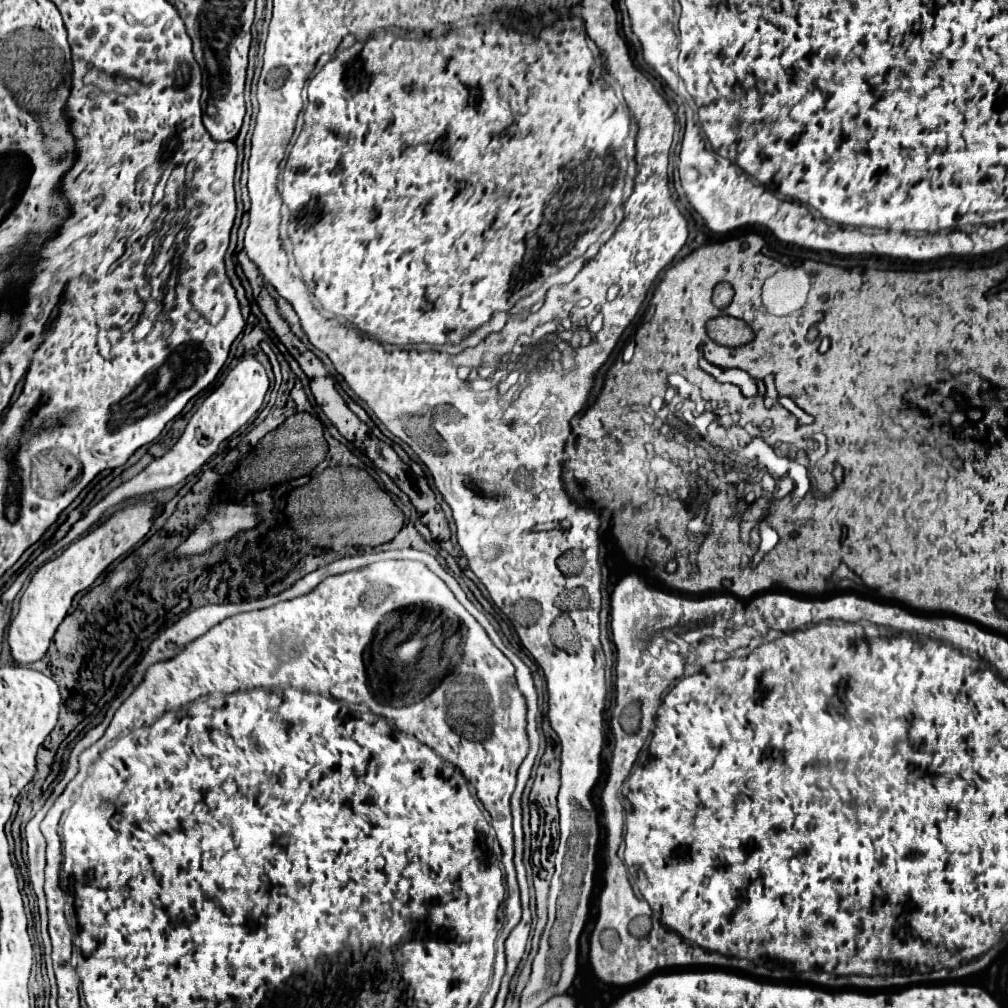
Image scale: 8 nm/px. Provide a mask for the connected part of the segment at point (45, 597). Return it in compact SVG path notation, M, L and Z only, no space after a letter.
M139 504L113 514L107 522L91 530L87 536L75 540L63 554L45 562L33 574L25 594L21 596L19 614L9 626L9 646L17 662L29 664L39 660L47 652L57 626L61 624L71 606L73 596L81 590L87 590L113 560L133 548L149 532L153 524L151 518L155 514L155 506L157 504Z

